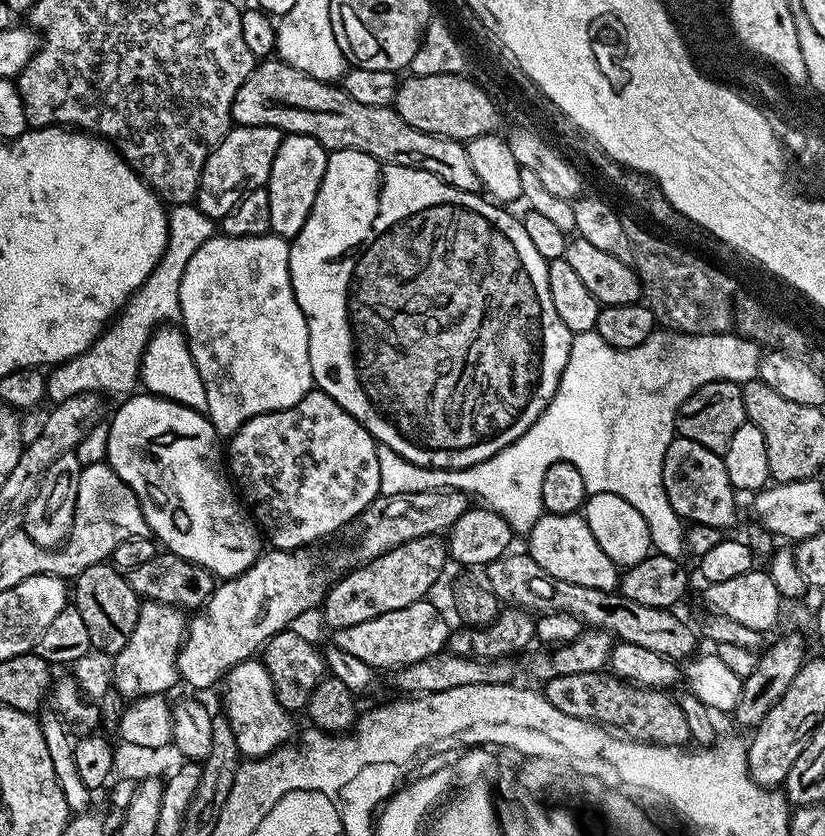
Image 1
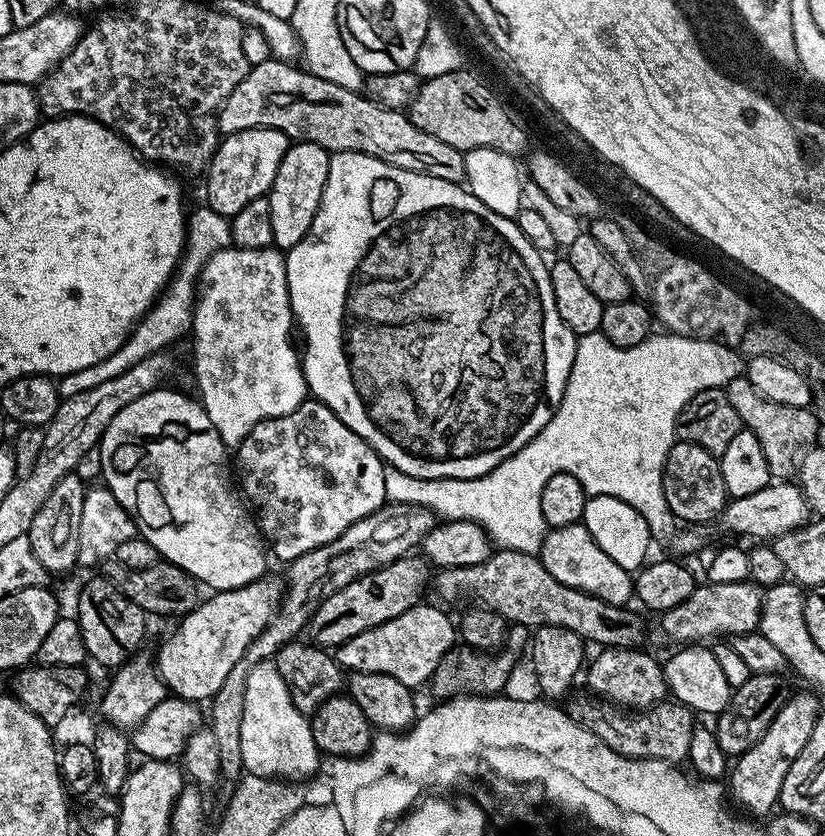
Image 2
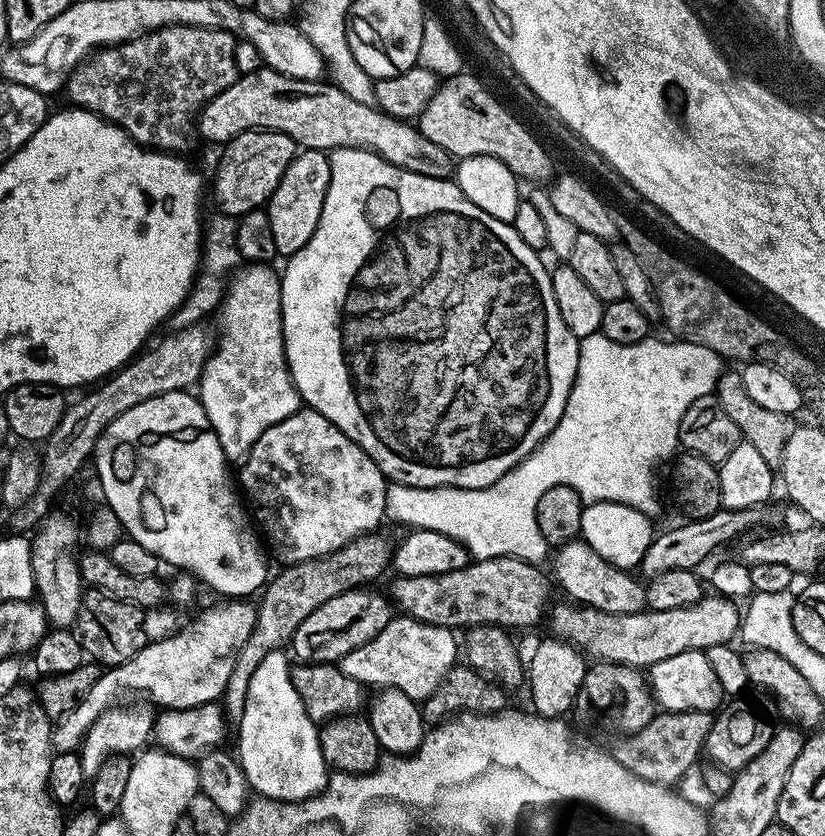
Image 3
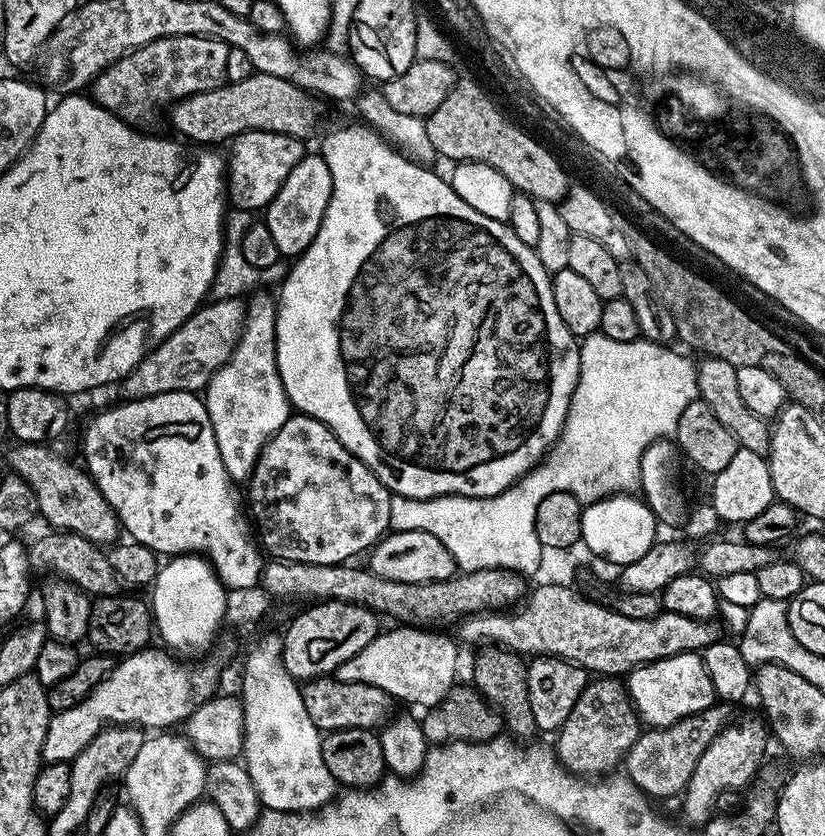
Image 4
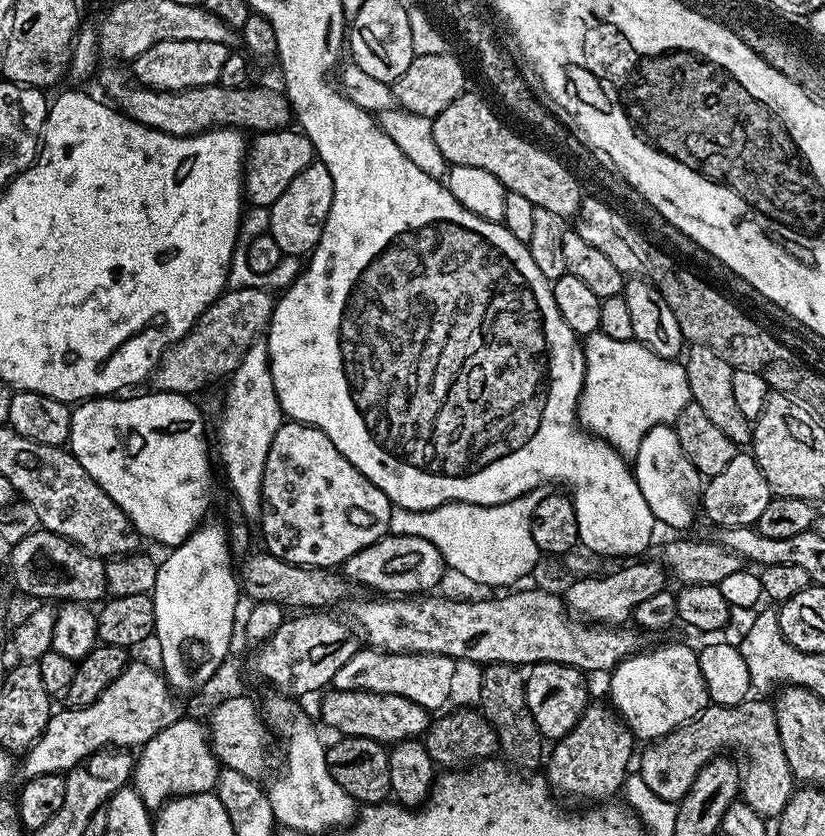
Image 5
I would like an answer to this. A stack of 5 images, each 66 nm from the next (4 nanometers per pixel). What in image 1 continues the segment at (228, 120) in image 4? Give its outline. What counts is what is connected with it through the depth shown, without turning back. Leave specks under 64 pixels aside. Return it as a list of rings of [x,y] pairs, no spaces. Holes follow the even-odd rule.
[[[279,58],[257,63],[250,78],[242,82],[234,98],[232,118],[237,125],[274,126],[284,134],[306,134],[329,150],[369,152],[384,164],[426,170],[463,192],[481,191],[478,174],[474,174],[470,154],[461,141],[414,130],[402,122],[395,107],[362,106],[343,87],[310,78]]]

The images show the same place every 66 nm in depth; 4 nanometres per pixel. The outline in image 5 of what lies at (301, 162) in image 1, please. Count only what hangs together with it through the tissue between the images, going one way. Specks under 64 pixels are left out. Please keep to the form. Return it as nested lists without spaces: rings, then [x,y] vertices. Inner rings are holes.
[[[319,162],[306,166],[306,170],[302,170],[302,174],[298,174],[298,178],[294,178],[294,182],[290,182],[290,186],[286,186],[286,191],[279,196],[278,202],[274,202],[268,209],[270,214],[268,232],[278,242],[278,246],[285,256],[304,258],[311,253],[322,238],[326,218],[330,214],[330,202],[334,202],[334,178],[330,178],[330,170],[326,170],[326,166]]]

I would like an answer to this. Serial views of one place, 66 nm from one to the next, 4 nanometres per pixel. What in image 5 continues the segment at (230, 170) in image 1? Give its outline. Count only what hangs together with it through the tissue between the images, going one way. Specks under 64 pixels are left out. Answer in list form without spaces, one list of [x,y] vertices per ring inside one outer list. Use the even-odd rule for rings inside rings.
[[[285,126],[272,132],[258,132],[251,137],[244,154],[244,195],[249,205],[258,208],[271,208],[274,202],[286,191],[286,186],[314,163],[314,153],[310,138],[299,130]]]

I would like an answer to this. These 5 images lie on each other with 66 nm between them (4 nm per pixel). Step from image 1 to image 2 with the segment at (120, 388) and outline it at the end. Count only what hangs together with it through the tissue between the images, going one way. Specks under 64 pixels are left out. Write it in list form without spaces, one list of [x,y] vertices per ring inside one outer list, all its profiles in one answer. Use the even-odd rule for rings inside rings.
[[[207,206],[196,208],[193,212],[191,209],[186,216],[184,255],[156,303],[141,316],[128,339],[117,352],[110,354],[105,360],[86,370],[78,370],[74,374],[63,377],[58,384],[61,397],[67,398],[82,390],[90,390],[102,382],[112,380],[114,377],[122,375],[127,368],[133,368],[142,358],[153,356],[156,352],[164,352],[167,344],[172,344],[175,340],[182,339],[183,336],[185,339],[192,331],[192,310],[196,306],[200,271],[204,269],[204,264],[215,252],[219,252],[220,249],[229,247],[231,244],[232,226],[229,217],[218,214]]]

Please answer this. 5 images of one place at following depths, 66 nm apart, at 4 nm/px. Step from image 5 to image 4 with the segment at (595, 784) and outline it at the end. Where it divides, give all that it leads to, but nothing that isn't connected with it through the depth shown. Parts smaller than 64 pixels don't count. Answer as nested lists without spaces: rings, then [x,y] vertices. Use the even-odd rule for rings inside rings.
[[[596,678],[589,682],[582,690],[578,702],[574,702],[570,718],[566,718],[566,722],[555,733],[554,755],[557,761],[581,778],[596,778],[611,773],[615,769],[612,767],[615,764],[617,767],[623,761],[642,731],[642,721],[635,711],[620,705],[625,700],[626,688],[619,679]]]

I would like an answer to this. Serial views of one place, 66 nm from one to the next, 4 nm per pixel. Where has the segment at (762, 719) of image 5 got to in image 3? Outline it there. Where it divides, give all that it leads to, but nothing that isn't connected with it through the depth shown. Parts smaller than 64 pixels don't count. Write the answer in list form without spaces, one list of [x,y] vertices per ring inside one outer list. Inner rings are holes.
[[[666,712],[653,715],[642,730],[619,737],[616,745],[610,748],[612,756],[630,774],[651,784],[676,786],[676,783],[696,764],[696,759],[704,752],[704,743],[710,734],[714,719],[710,712]]]

